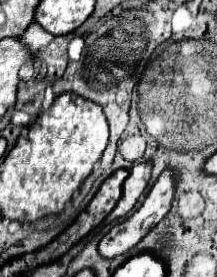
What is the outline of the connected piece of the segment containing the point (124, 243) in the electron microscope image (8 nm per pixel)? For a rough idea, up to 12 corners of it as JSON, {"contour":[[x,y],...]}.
{"contour":[[165,170],[143,204],[99,242],[107,260],[129,252],[171,208]]}

